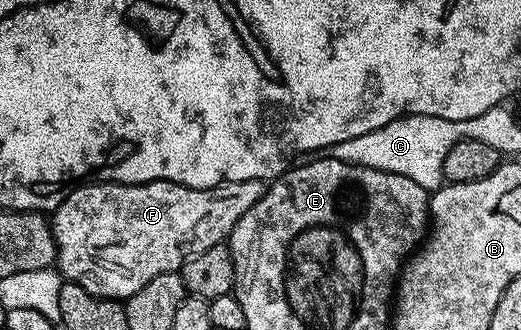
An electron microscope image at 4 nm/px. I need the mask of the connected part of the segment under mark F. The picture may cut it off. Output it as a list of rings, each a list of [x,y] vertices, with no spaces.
[[[259,178],[255,180],[243,180],[242,182],[224,182],[222,186],[212,186],[210,190],[196,190],[190,186],[180,186],[174,182],[135,182],[126,184],[124,182],[99,182],[93,180],[88,184],[78,185],[76,188],[70,189],[62,197],[61,203],[59,203],[56,210],[52,211],[51,214],[53,240],[57,245],[57,254],[55,257],[56,269],[59,271],[62,279],[79,284],[84,290],[96,294],[99,298],[127,300],[132,294],[139,292],[139,288],[143,288],[151,280],[155,280],[155,276],[180,271],[181,267],[199,252],[224,243],[227,235],[233,231],[233,225],[243,216],[243,212],[250,210],[261,199],[262,195],[265,194],[266,189],[266,183]]]

